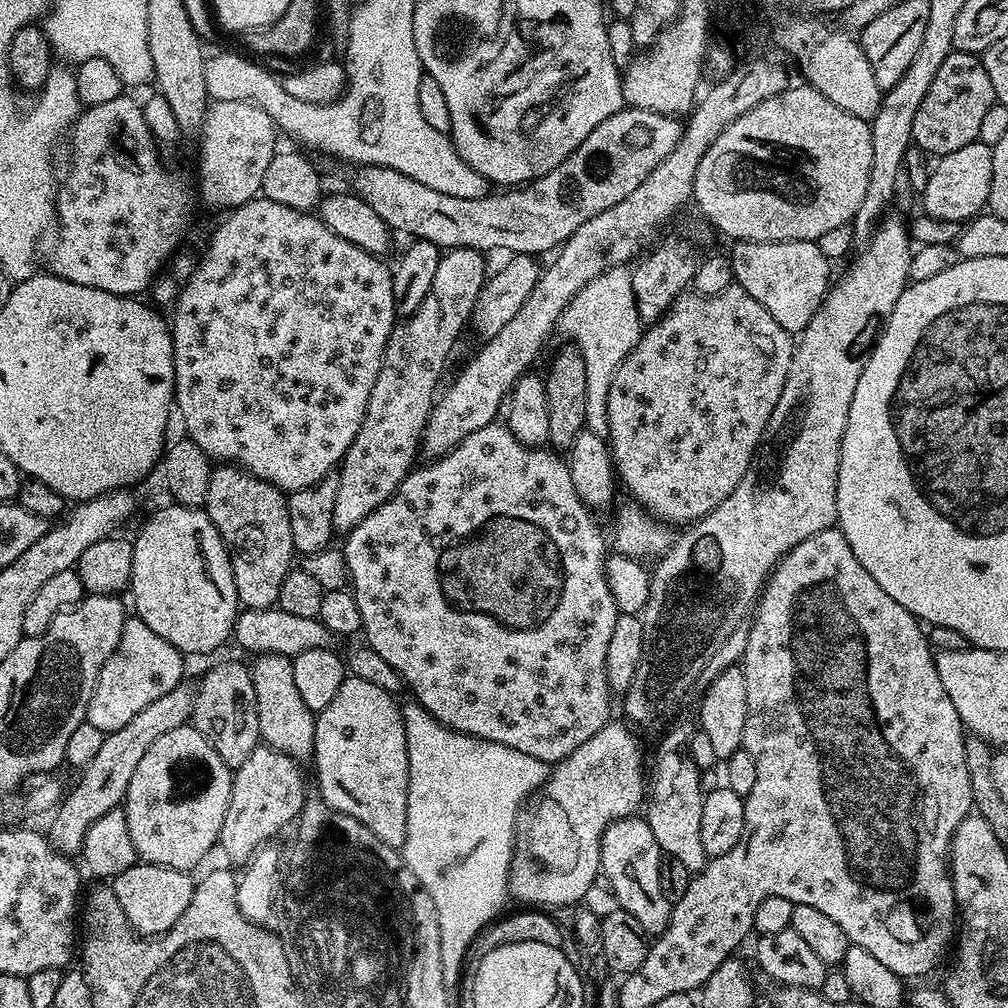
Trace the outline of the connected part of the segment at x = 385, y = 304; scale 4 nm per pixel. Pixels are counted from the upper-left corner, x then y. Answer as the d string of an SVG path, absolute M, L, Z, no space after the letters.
M257 198L239 204L237 208L231 209L225 216L228 217L213 230L212 238L208 242L208 250L201 258L200 265L193 270L192 277L185 284L182 284L176 303L171 309L171 312L173 312L172 316L170 315L170 327L172 330L172 345L176 355L174 358L174 382L176 383L174 408L178 416L180 412L181 418L184 419L184 428L188 431L185 432L187 439L198 442L198 446L202 446L202 450L213 461L234 464L236 467L249 472L251 476L257 476L266 482L270 482L281 492L291 494L314 486L322 477L329 475L339 465L346 454L346 450L350 450L350 442L354 442L354 434L358 434L358 426L362 426L362 418L366 418L366 402L370 402L370 390L374 390L374 381L378 379L378 370L382 366L382 354L386 350L386 342L398 323L396 307L394 306L394 290L392 289L392 268L389 265L384 265L385 261L381 257L371 256L366 250L354 246L354 242L346 242L346 238L338 238L338 234L334 234L334 230L330 230L330 226L323 224L319 215L313 214L311 211L292 209L290 206L284 206L279 202Z

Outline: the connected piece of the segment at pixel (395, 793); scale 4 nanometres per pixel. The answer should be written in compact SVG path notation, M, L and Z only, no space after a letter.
M349 675L338 686L338 694L334 694L334 702L326 706L322 711L315 713L316 725L314 726L314 765L316 764L316 784L320 787L318 796L325 801L341 817L349 816L352 820L357 820L364 828L369 828L373 832L375 839L379 843L387 844L390 847L403 849L406 838L406 794L408 793L408 755L406 754L406 730L404 729L404 714L401 705L396 705L397 697L391 692L382 690L380 686L374 686L365 679Z

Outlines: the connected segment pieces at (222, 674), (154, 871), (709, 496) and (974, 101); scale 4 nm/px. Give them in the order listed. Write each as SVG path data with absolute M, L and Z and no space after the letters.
M228 660L225 664L214 665L201 678L200 688L198 684L194 692L191 723L208 739L210 746L218 750L218 755L222 757L222 762L226 762L228 768L235 770L238 766L242 766L242 762L246 762L246 758L250 758L252 751L261 743L261 738L258 730L258 706L254 698L254 682L247 663L235 664L234 661Z
M138 862L130 866L130 870L122 870L122 874L111 881L111 886L118 902L122 902L122 910L133 932L141 937L151 938L169 932L174 922L178 922L178 918L182 918L182 914L190 906L190 898L196 889L193 877L190 877L188 872L177 868Z
M733 286L713 296L697 296L681 294L673 301L660 319L649 323L640 333L639 340L622 358L618 370L610 378L610 394L606 402L606 418L608 419L608 447L612 453L612 462L616 469L619 483L629 492L631 499L644 511L665 525L687 525L694 520L701 520L718 502L726 502L730 494L734 494L734 486L742 482L742 474L750 466L752 457L756 455L756 447L760 444L762 434L766 430L766 422L770 422L770 414L774 414L774 406L778 406L778 397L782 395L782 386L786 386L786 374L790 374L790 362L794 347L793 333L782 330L774 318L770 318L770 310L762 306L762 302L750 298L746 290Z
M954 50L942 62L934 82L930 82L930 90L926 90L926 98L922 98L922 106L918 106L918 114L914 114L912 144L932 158L954 154L962 146L975 144L984 115L995 103L994 85L990 83L990 74L986 74L983 59L974 52Z

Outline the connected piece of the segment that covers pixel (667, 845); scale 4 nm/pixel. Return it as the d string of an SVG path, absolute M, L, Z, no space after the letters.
M680 720L660 740L656 761L650 764L650 787L646 792L646 819L658 846L667 855L679 858L693 874L704 869L709 861L702 850L702 802L705 790L701 784L702 769L696 765L690 750L694 724Z

